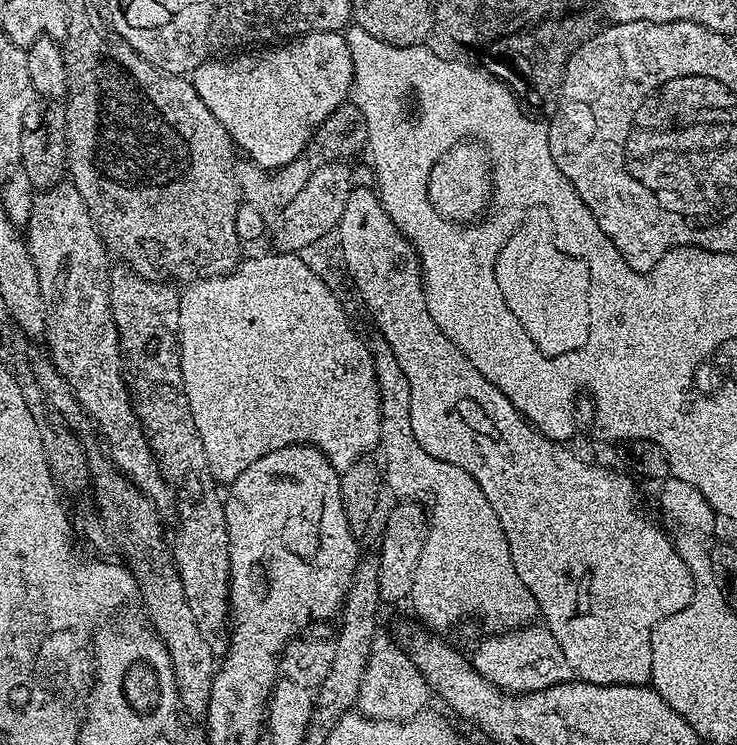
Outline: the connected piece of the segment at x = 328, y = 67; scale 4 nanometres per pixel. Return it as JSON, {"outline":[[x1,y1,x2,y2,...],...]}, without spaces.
{"outline":[[307,32,305,36,288,38,283,42,277,43,275,46,264,46,259,50,248,50,245,51,243,55,244,54,245,56,242,57,241,60,236,57,239,56,236,54,229,55,232,56,229,60,220,60,224,58,209,58,190,73,190,79,194,90,198,94,198,98,202,98,202,102,206,102,210,114,214,114,214,118,218,118,218,122,222,122,222,126,230,134,233,145,235,145,239,151,241,148,241,150,245,152,243,155,247,157,249,161,258,165,258,167,267,170,277,170,290,162,301,159,301,157,305,155,309,142,312,141,312,135,316,133,316,127,318,127,338,105,345,103,345,101,349,99,352,91,352,59,350,58,348,42,340,32]]}

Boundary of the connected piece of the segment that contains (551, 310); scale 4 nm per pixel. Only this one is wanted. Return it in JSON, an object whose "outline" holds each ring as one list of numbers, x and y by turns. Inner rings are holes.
{"outline":[[521,223,516,233,505,240,496,256,496,281,498,290,502,290,502,298,522,322,522,330,530,334,530,338,547,356,570,354,582,346,586,346,586,338,590,334,588,328,588,282,584,264,576,264,572,260,564,260,556,248,552,248,548,237,548,224]]}

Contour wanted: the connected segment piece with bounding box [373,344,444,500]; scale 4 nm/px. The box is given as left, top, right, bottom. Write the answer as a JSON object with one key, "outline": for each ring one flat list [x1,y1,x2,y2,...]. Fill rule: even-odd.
{"outline":[[385,344,379,345,379,349,375,349,373,353,373,364,375,366,375,377,378,378,379,386,379,402,382,410,382,418,380,419,380,452,384,454,384,480,392,493,400,496,399,499,415,497,422,490,425,482,431,481,432,472,438,466,444,463,441,459,434,458,427,454,422,446,418,446,418,440,414,438,414,432,411,429,410,421,410,382,406,379,406,374,403,373,402,368,398,366,398,360,394,357,392,348]]}

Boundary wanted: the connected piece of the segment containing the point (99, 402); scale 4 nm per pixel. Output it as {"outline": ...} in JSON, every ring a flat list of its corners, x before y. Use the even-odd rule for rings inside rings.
{"outline":[[72,183,56,184,53,188,41,191,33,199,26,221,26,239,34,270,38,270,38,286,44,299,43,339,48,340,46,352,52,365,68,384,80,404,81,413,85,417,88,415,96,423,96,428,104,439,106,456,113,466,120,471,120,475,127,476,133,487,143,492,150,501,158,502,170,492,170,488,160,472,156,455,150,450,144,428,136,418,136,407,132,404,132,394,126,383,124,358,120,354,120,335,114,326,108,297,109,257,106,255,104,241,100,238,100,229,92,221,87,206,82,202,82,194,78,194]]}

